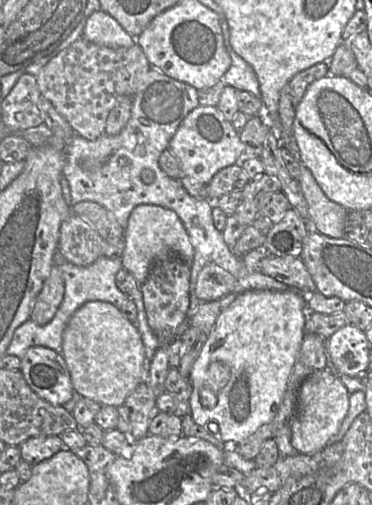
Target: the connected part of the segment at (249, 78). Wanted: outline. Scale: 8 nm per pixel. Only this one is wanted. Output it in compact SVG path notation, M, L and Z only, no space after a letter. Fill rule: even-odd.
M222 33L222 36L223 36L223 40L224 40L224 45L225 45L225 48L226 48L226 50L227 50L227 52L228 52L228 54L229 54L229 56L230 56L230 58L231 58L231 66L229 67L229 69L226 71L226 73L221 77L221 79L220 79L220 81L222 81L223 82L223 84L225 85L225 86L231 86L231 87L233 87L233 88L235 88L236 90L245 90L245 91L248 91L249 93L251 93L251 94L253 94L254 96L256 96L256 97L258 97L258 98L260 98L261 99L261 92L260 92L260 88L259 88L259 82L258 82L258 79L257 79L257 76L256 76L256 74L255 74L255 72L254 72L254 70L253 70L253 68L242 58L242 57L240 57L234 50L232 50L231 49L231 47L230 47L230 45L229 45L229 43L226 43L226 41L225 41L225 39L224 39L224 33Z

